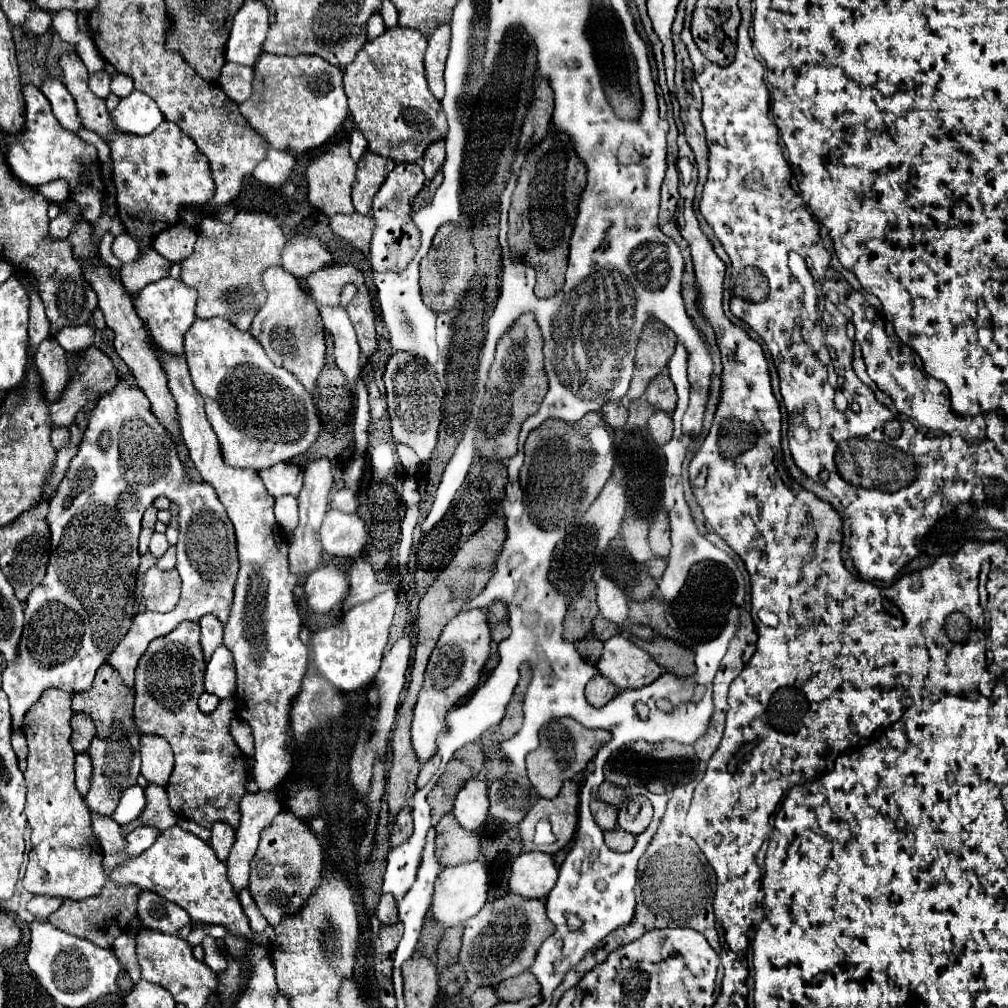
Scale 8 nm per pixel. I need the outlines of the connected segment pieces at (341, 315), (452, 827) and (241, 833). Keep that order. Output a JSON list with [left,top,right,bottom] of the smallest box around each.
[[316,303,360,385],[436,813,482,867],[226,791,282,891]]

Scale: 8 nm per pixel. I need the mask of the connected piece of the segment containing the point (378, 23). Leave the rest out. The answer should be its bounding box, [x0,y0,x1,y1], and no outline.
[368,13,384,37]

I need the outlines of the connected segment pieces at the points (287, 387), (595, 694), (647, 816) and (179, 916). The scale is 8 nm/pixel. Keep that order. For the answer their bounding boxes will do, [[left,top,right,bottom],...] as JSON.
[[184,317,320,471],[586,673,618,707],[618,797,652,835],[138,891,190,935]]

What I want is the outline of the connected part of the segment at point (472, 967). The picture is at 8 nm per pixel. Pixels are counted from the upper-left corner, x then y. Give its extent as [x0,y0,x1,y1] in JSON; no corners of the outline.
[460,893,554,985]

